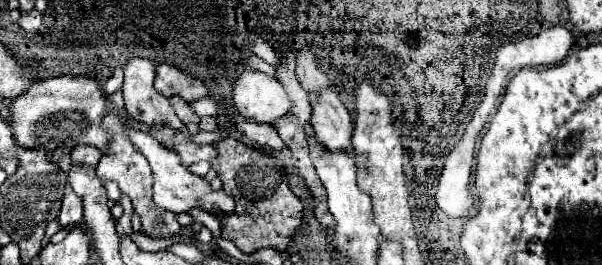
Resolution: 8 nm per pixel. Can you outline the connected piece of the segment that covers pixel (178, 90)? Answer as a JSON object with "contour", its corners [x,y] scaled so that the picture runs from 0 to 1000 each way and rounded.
{"contour":[[[282,245],[259,253],[256,328],[272,366],[299,358],[312,389],[336,374],[336,366],[346,366],[346,336],[339,328],[339,313],[332,298],[322,298],[322,291],[296,268],[292,253],[282,253]]]}

